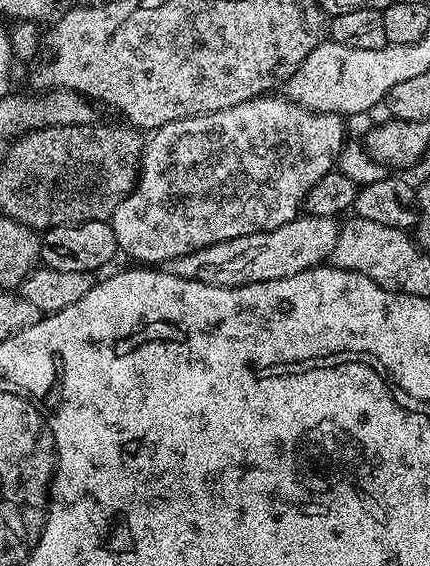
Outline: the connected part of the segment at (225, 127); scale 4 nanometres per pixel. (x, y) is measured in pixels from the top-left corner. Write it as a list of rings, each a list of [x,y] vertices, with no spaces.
[[[277,97],[248,99],[245,103],[231,105],[231,109],[219,109],[215,113],[171,121],[167,125],[157,128],[148,136],[145,152],[141,154],[141,173],[137,185],[133,192],[115,209],[111,220],[115,241],[122,256],[130,255],[131,258],[135,259],[133,261],[141,265],[167,265],[175,257],[195,253],[199,249],[215,245],[219,241],[227,241],[260,231],[274,231],[279,229],[279,225],[287,225],[287,221],[297,218],[306,202],[309,191],[325,174],[334,170],[335,164],[338,162],[338,155],[347,142],[347,135],[345,135],[346,120],[340,115],[330,115],[323,111],[312,111],[306,107],[301,107],[288,97],[273,98]]]

